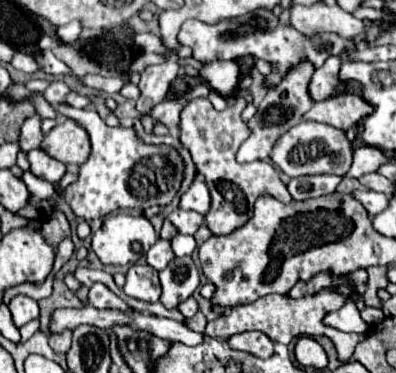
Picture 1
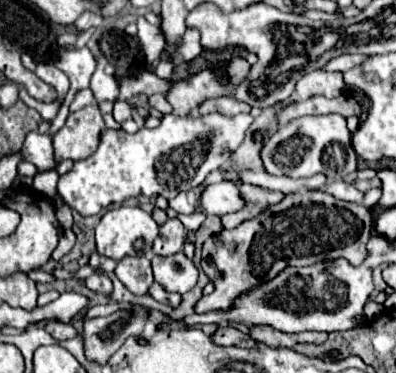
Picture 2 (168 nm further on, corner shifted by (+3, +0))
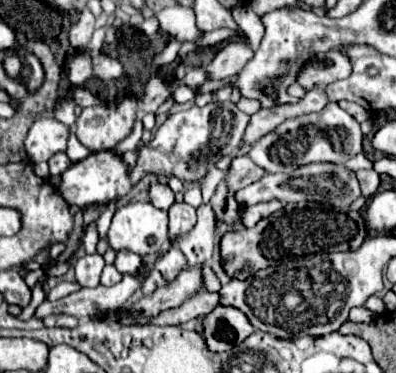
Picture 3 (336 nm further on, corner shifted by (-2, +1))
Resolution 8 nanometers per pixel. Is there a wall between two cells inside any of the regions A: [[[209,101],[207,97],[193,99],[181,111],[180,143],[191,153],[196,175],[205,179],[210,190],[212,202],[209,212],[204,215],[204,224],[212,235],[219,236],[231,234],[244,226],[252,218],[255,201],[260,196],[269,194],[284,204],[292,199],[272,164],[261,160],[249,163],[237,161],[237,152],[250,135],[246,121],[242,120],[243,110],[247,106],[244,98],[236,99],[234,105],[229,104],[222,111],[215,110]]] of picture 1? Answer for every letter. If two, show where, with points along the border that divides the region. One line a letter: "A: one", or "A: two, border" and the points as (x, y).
A: one

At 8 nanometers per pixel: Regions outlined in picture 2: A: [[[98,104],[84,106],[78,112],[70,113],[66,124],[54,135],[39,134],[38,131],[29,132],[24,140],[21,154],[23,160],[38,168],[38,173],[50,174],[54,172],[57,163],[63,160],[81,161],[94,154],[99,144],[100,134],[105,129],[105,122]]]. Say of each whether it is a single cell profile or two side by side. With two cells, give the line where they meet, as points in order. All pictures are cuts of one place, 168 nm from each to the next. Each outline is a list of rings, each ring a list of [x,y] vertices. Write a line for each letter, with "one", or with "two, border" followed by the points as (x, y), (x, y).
A: two, border (51, 135), (53, 157), (57, 162)

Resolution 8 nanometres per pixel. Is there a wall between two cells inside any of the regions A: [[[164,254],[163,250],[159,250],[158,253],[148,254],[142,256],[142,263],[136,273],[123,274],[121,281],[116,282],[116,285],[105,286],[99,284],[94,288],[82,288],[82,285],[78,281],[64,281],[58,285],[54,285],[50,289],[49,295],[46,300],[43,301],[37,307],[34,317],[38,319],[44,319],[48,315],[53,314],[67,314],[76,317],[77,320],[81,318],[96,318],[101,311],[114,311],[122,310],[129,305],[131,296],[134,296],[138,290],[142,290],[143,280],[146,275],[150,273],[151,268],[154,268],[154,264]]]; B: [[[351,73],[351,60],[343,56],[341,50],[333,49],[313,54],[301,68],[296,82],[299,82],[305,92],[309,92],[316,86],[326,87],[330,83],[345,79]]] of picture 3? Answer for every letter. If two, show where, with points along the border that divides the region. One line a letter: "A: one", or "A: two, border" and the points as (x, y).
A: two, border (81, 288), (56, 300), (46, 300)
B: one

